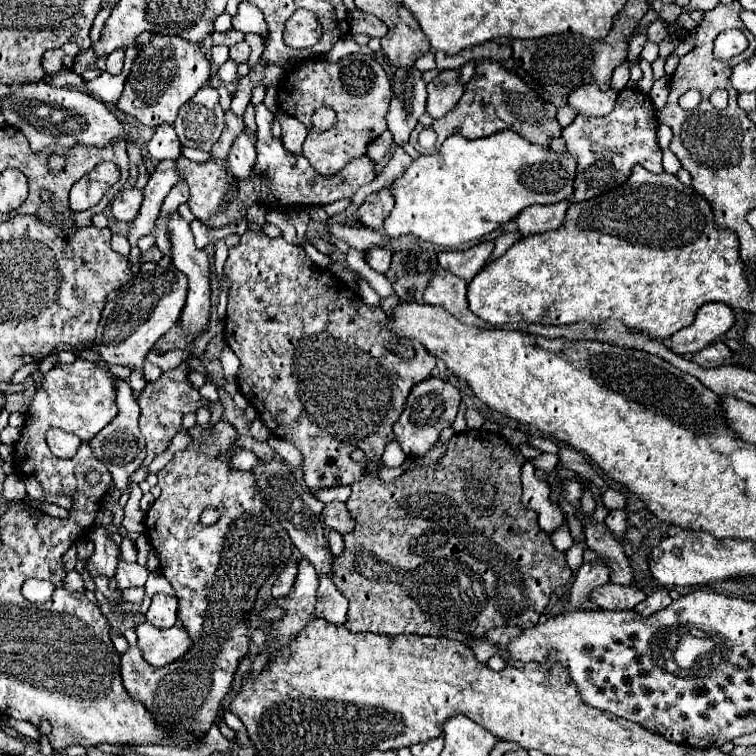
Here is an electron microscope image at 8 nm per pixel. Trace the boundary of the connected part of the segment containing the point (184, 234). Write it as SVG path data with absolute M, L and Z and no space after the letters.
M173 214L169 218L169 230L173 234L173 266L177 270L181 270L189 280L187 302L185 302L185 308L181 312L181 322L183 322L183 328L189 332L189 336L195 336L195 334L205 330L209 310L211 310L211 300L209 300L209 294L211 294L211 290L209 290L209 258L207 258L207 254L203 250L195 248L191 228L183 218L179 218L179 214Z

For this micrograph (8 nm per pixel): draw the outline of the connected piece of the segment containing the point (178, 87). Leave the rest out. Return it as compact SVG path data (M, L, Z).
M153 36L153 42L139 50L139 56L125 80L125 90L117 108L149 128L173 124L177 112L209 80L209 60L199 44L189 44L177 36Z

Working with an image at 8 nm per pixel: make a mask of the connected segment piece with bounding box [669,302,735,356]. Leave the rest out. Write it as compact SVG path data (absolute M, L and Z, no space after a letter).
M707 302L697 310L695 322L669 338L669 348L675 354L691 356L715 342L733 326L733 310L723 302Z

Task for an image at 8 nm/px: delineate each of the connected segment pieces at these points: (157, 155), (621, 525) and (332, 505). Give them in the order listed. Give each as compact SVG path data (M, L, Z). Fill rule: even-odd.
M173 126L157 128L147 144L147 150L153 160L177 160L181 156L181 144Z
M621 508L621 510L611 510L609 516L605 518L605 526L609 528L609 532L617 542L621 542L623 536L627 534L627 516L629 516L627 510Z
M329 502L323 508L323 522L327 524L327 528L337 530L339 534L351 532L353 530L353 520L349 516L349 510L343 502Z

